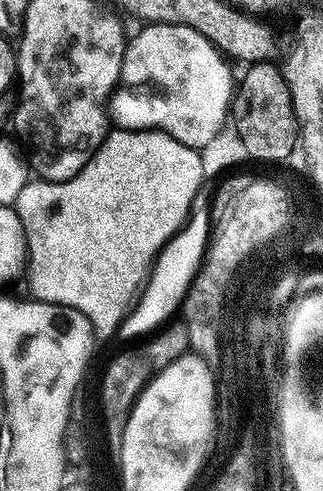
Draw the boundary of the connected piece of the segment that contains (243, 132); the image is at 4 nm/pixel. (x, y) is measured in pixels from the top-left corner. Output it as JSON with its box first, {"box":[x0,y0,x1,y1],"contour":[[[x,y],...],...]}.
{"box":[231,62,300,161],"contour":[[[274,62],[250,64],[245,70],[243,81],[239,83],[239,92],[234,94],[231,108],[233,128],[245,145],[245,154],[257,161],[283,161],[287,155],[295,153],[299,145],[300,129],[293,111],[290,89],[286,85],[284,72]]]}

